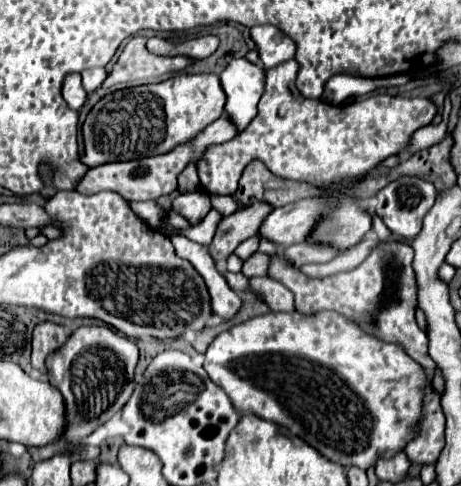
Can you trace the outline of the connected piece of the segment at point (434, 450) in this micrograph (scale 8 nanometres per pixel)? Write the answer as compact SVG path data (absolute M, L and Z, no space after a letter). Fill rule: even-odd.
M431 383L427 385L427 399L425 399L425 417L423 425L419 427L419 437L407 445L405 455L411 463L425 467L439 459L441 449L445 447L445 415L439 405L437 391L433 391Z

